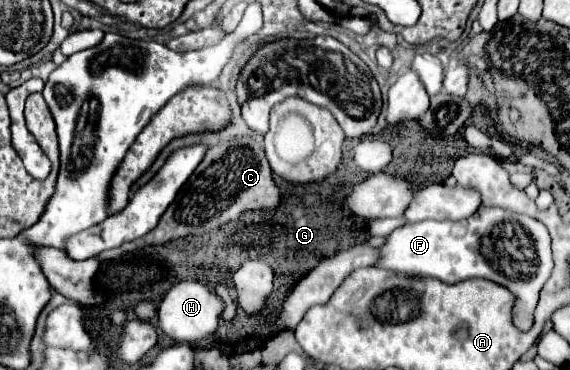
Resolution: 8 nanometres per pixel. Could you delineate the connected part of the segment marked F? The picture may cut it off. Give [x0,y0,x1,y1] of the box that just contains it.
[375,207,553,329]

